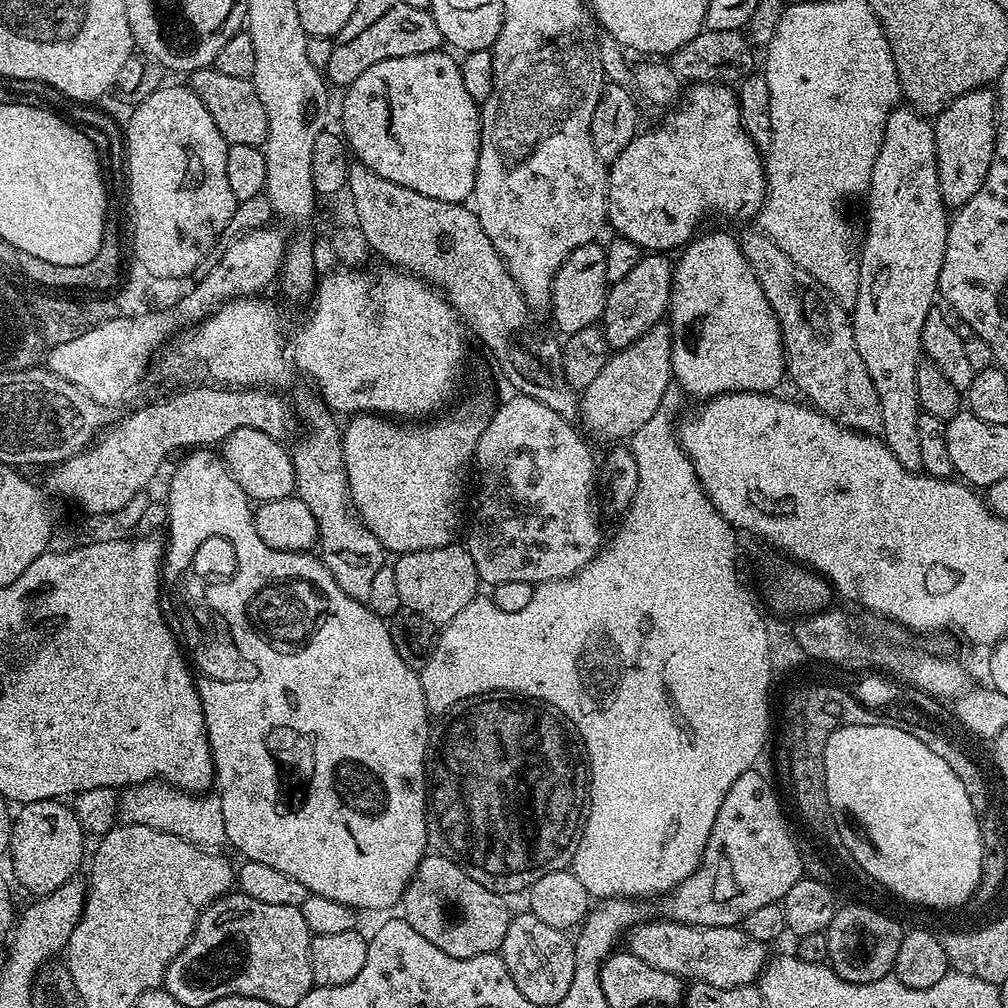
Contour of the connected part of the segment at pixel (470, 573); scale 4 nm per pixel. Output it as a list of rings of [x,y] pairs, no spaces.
[[[453,542],[430,550],[401,552],[391,565],[398,585],[398,598],[407,611],[422,614],[430,623],[443,626],[449,624],[454,614],[466,610],[482,588],[474,558],[470,558],[463,543]]]

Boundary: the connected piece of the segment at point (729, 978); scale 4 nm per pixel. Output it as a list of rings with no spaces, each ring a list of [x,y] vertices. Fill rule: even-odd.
[[[671,918],[663,919],[641,921],[627,933],[627,949],[647,965],[666,970],[666,974],[674,974],[688,982],[701,980],[710,986],[723,988],[752,984],[763,972],[766,946],[747,936],[743,927],[694,926],[680,924]]]

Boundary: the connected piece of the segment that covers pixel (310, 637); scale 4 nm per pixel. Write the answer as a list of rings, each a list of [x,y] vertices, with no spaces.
[[[211,447],[194,448],[187,454],[181,455],[179,457],[179,459],[181,458],[180,465],[173,470],[172,477],[168,480],[168,540],[166,539],[164,559],[162,561],[162,592],[166,597],[166,619],[168,626],[173,632],[182,637],[182,644],[186,649],[186,656],[190,661],[196,689],[202,702],[206,734],[212,747],[212,761],[216,767],[214,784],[217,789],[220,787],[218,795],[222,802],[222,818],[226,822],[228,844],[231,847],[236,847],[241,852],[241,857],[244,860],[266,862],[266,866],[274,866],[274,870],[282,870],[286,874],[290,874],[290,878],[298,878],[298,882],[302,882],[302,886],[306,886],[309,893],[313,896],[334,898],[334,902],[342,902],[346,906],[357,910],[365,908],[368,912],[376,912],[379,908],[388,908],[391,904],[399,905],[404,891],[407,890],[408,884],[412,881],[412,876],[416,873],[416,867],[424,861],[424,857],[429,851],[427,813],[429,789],[426,787],[426,761],[430,756],[430,724],[428,728],[430,713],[424,701],[417,669],[406,666],[406,662],[402,662],[402,654],[398,654],[398,650],[394,650],[392,629],[386,623],[385,617],[374,614],[365,601],[350,598],[350,594],[346,594],[346,590],[342,590],[342,586],[338,586],[338,582],[334,582],[330,570],[324,568],[324,563],[320,561],[319,555],[313,554],[311,551],[283,552],[277,548],[266,546],[266,542],[262,542],[260,532],[256,529],[254,512],[250,507],[248,496],[238,486],[238,482],[234,482],[234,478],[228,472],[223,459],[217,453],[215,456],[212,452],[215,451]]]

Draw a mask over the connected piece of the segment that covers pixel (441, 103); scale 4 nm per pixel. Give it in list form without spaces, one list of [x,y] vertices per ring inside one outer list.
[[[437,50],[386,58],[386,62],[374,62],[370,70],[358,74],[345,92],[342,135],[359,163],[389,182],[406,186],[406,190],[418,190],[426,198],[438,198],[438,202],[462,204],[471,197],[480,153],[480,108],[462,83],[457,57]]]

